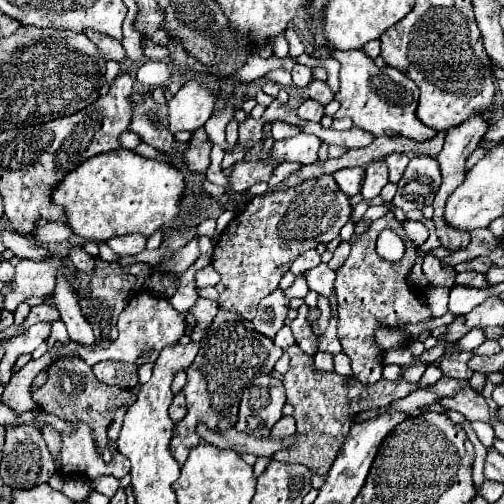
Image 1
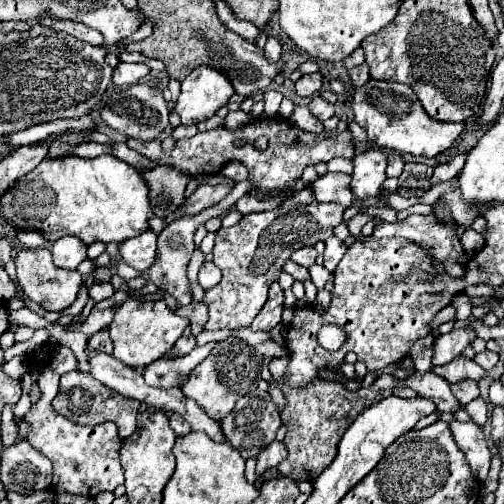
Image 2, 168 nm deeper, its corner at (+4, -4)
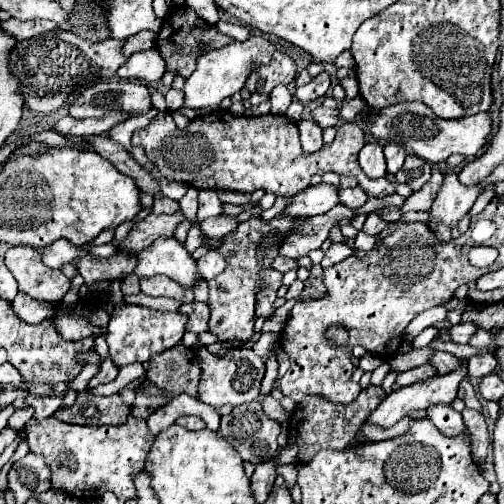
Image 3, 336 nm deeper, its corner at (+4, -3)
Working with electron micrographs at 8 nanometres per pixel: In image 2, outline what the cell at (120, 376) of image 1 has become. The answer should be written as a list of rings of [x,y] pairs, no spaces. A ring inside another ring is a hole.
[[[180,337],[180,339],[174,343],[174,347],[172,347],[162,359],[174,359],[174,357],[186,355],[186,353],[190,353],[194,347],[196,347],[196,339],[194,339],[194,337]]]

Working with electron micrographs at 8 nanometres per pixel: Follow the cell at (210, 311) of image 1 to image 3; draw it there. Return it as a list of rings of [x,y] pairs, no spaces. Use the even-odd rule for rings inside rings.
[[[190,302],[190,304],[182,304],[180,306],[180,312],[188,316],[188,324],[186,328],[190,332],[204,332],[208,330],[208,320],[210,320],[210,308],[208,304],[202,304],[202,302]]]

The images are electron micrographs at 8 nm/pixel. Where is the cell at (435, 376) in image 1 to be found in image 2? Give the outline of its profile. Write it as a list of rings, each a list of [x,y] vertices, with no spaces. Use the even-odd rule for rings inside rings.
[[[462,355],[456,357],[454,361],[442,365],[442,367],[432,367],[430,371],[440,375],[440,377],[446,377],[448,383],[458,383],[462,379],[480,381],[486,375],[486,371],[480,365],[476,365],[472,359],[464,359]]]

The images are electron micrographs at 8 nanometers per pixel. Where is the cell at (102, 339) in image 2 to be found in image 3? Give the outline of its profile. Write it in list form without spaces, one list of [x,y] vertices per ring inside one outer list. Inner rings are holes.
[[[106,358],[100,366],[100,372],[90,380],[90,386],[98,386],[98,384],[104,384],[104,382],[112,382],[118,374],[118,366],[112,364],[110,358]]]

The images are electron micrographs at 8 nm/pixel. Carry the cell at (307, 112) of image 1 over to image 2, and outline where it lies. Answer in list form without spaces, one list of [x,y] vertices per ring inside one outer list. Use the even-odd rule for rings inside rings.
[[[296,107],[294,113],[290,115],[290,123],[294,123],[296,127],[310,131],[310,133],[322,133],[324,125],[320,123],[320,119],[314,119],[314,115],[310,113],[308,107]]]

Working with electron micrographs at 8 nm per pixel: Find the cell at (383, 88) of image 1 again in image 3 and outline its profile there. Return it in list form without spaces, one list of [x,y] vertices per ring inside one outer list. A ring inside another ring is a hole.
[[[404,102],[404,104],[388,106],[382,112],[366,110],[366,114],[368,114],[368,122],[366,122],[368,132],[376,140],[406,146],[408,152],[414,152],[416,156],[428,160],[430,164],[440,164],[452,154],[476,156],[486,146],[490,130],[492,130],[492,114],[490,112],[456,118],[456,120],[442,120],[422,102]]]

